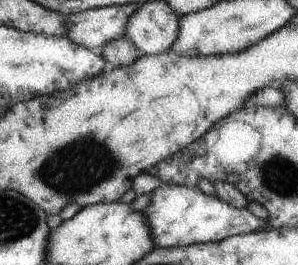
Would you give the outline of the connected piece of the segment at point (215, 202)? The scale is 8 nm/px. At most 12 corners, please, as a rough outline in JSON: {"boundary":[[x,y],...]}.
{"boundary":[[162,183],[141,212],[156,247],[268,228],[198,187]]}

